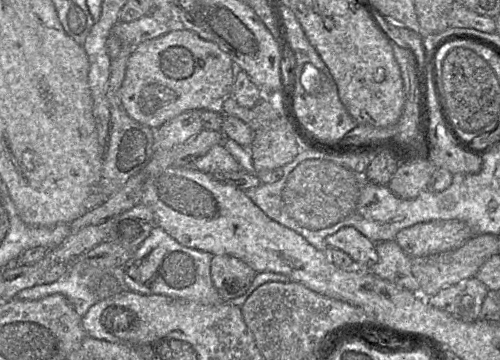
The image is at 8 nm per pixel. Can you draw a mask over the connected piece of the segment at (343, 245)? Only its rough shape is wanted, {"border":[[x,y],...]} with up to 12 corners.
{"border":[[353,227],[326,237],[357,267],[377,263],[376,244]]}

